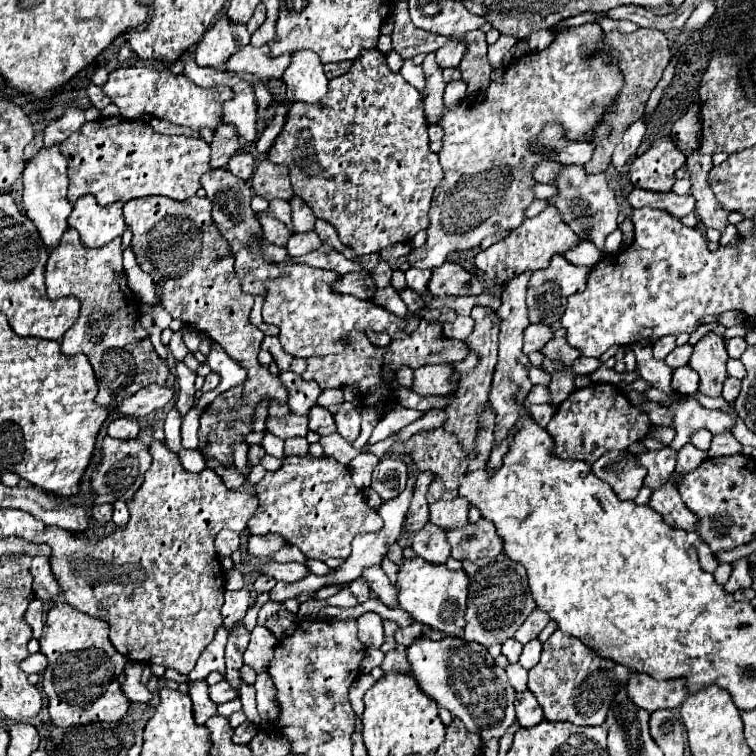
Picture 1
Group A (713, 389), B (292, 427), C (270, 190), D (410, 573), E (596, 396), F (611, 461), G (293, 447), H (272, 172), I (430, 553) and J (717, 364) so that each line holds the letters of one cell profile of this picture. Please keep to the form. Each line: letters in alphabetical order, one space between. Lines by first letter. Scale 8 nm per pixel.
A J
B
C H
D
E
F
G
I

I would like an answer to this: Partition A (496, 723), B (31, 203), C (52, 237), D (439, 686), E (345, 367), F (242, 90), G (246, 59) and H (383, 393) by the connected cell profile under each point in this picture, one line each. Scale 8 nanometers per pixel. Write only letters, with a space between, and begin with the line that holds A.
A D
B C
E H
F
G

